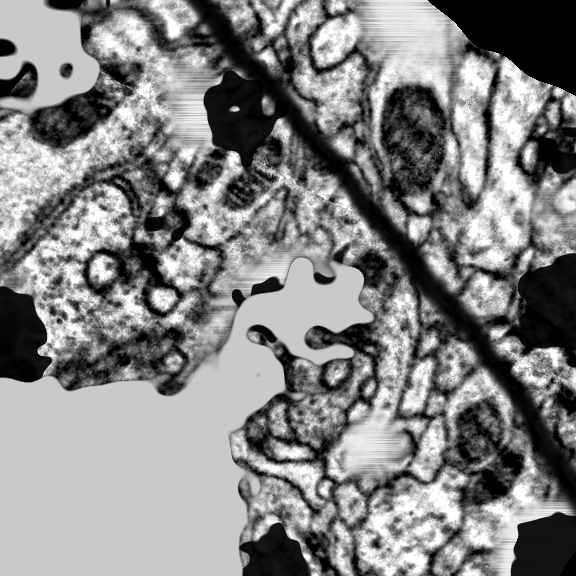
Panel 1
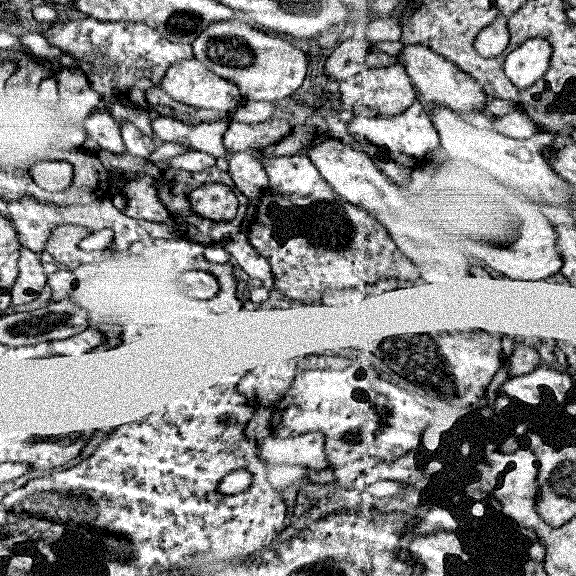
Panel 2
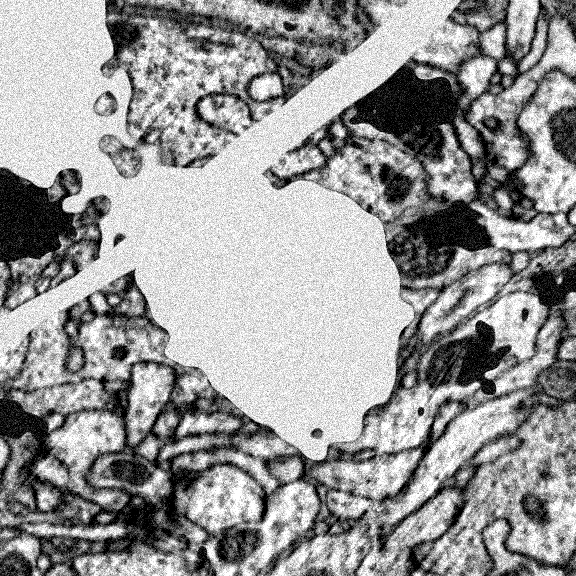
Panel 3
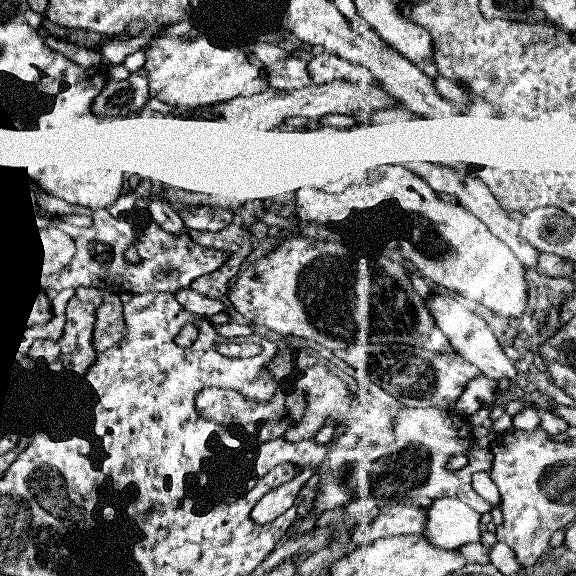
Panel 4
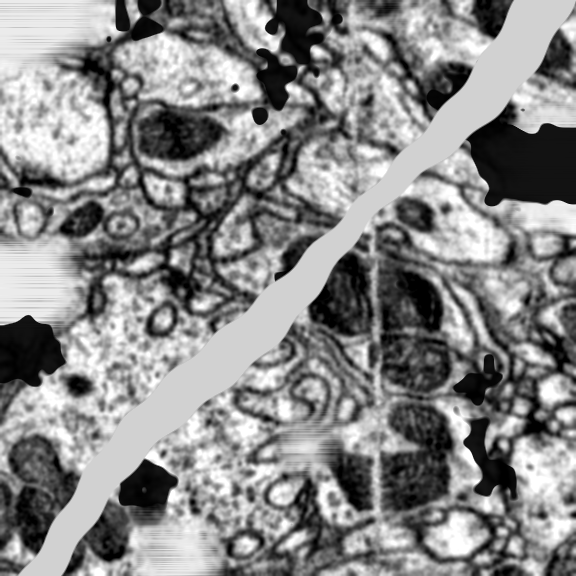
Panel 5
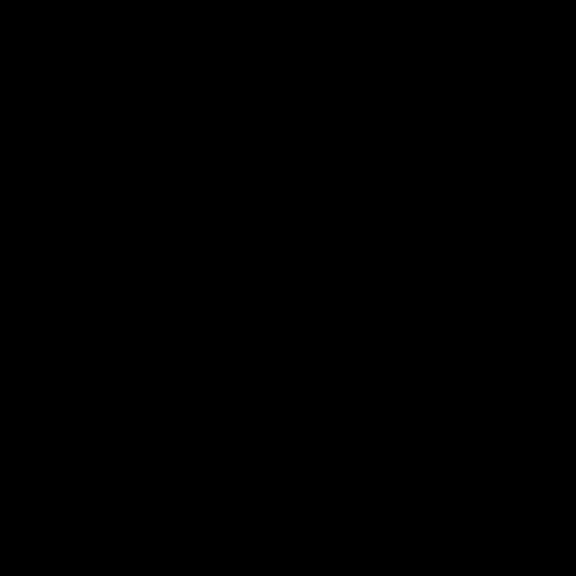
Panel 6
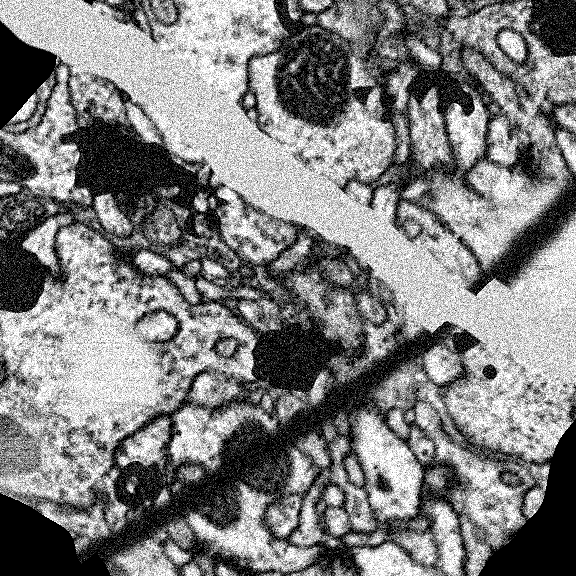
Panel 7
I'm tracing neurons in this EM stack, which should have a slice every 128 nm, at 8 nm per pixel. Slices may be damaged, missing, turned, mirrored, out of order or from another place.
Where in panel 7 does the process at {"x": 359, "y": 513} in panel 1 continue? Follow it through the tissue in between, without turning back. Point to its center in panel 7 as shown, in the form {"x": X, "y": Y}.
{"x": 252, "y": 237}

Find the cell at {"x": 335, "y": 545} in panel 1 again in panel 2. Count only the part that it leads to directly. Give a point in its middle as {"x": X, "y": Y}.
{"x": 103, "y": 128}

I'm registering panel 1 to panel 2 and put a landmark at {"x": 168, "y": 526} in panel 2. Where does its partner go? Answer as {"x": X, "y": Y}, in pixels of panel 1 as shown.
{"x": 52, "y": 286}

